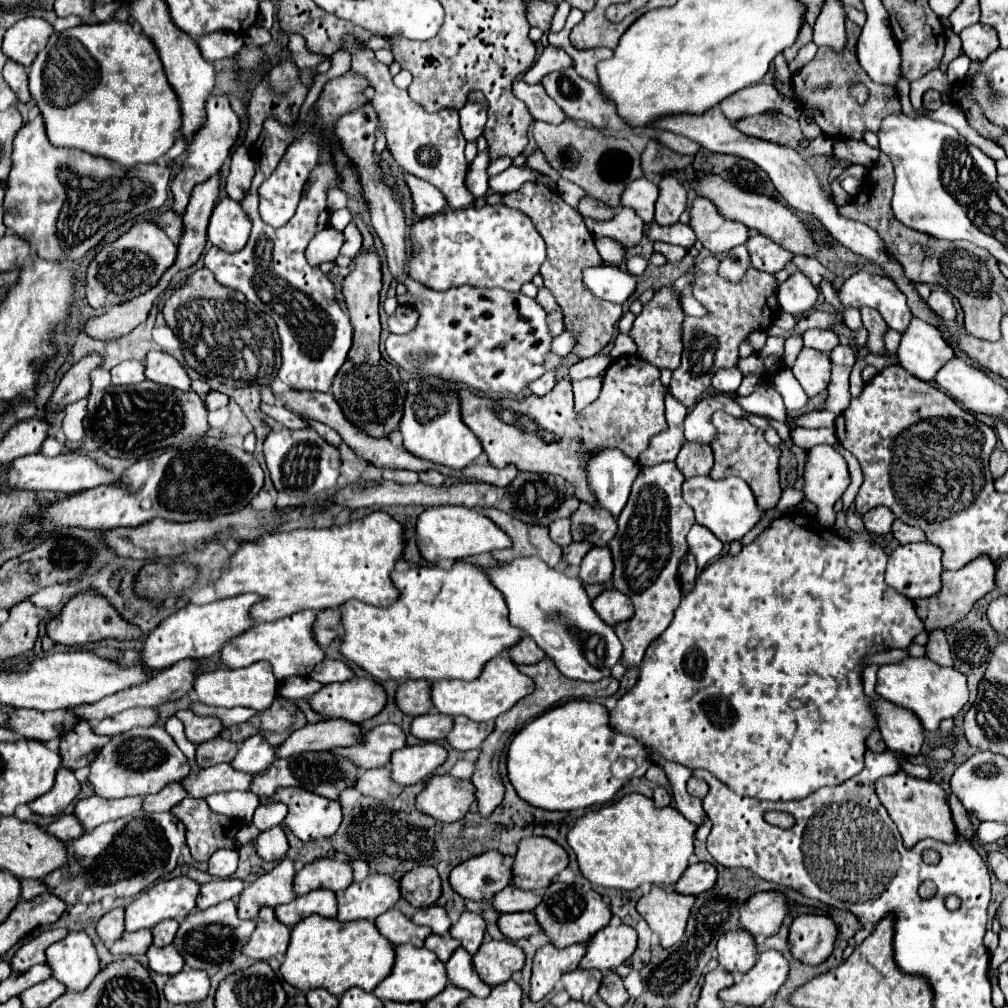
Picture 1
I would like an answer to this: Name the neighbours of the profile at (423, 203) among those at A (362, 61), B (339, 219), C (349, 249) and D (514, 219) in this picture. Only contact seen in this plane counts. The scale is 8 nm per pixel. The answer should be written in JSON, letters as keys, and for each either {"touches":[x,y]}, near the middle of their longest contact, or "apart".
{"A":{"touches":[432,185]},"B":"apart","C":"apart","D":{"touches":[436,213]}}

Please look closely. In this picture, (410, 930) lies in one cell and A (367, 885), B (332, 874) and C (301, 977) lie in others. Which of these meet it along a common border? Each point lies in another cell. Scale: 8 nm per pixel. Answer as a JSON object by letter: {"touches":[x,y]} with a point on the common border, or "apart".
{"A":{"touches":[384,912]},"B":"apart","C":{"touches":[382,934]}}

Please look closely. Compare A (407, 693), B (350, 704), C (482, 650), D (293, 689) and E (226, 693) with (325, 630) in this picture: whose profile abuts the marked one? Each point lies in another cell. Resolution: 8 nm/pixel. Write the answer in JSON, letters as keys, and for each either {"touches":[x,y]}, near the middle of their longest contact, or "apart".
{"A":"apart","B":"apart","C":{"touches":[340,618]},"D":"apart","E":"apart"}

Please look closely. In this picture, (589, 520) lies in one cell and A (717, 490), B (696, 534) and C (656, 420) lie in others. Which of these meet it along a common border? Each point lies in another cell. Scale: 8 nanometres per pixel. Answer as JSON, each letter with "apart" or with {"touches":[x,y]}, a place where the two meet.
{"A":"apart","B":"apart","C":{"touches":[588,502]}}

